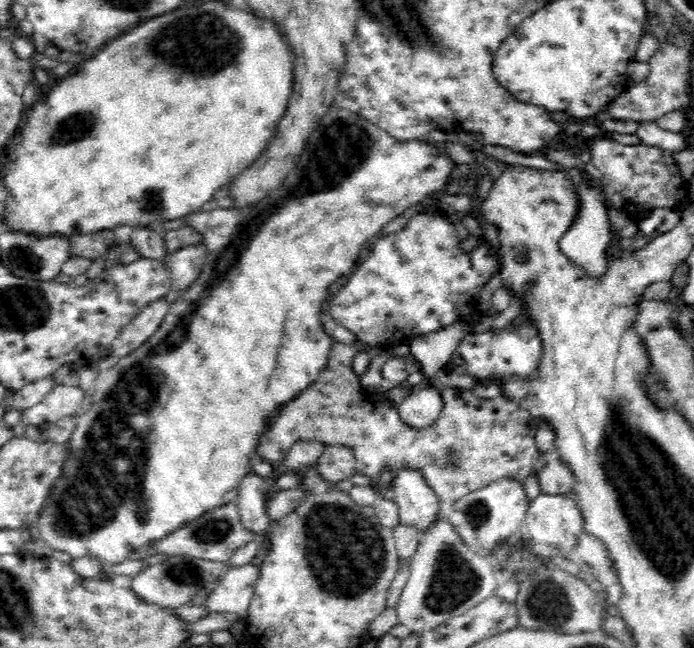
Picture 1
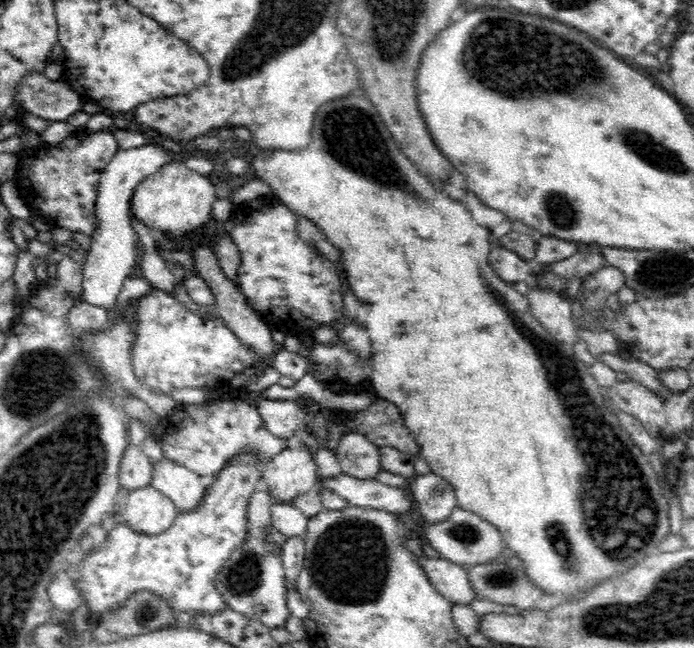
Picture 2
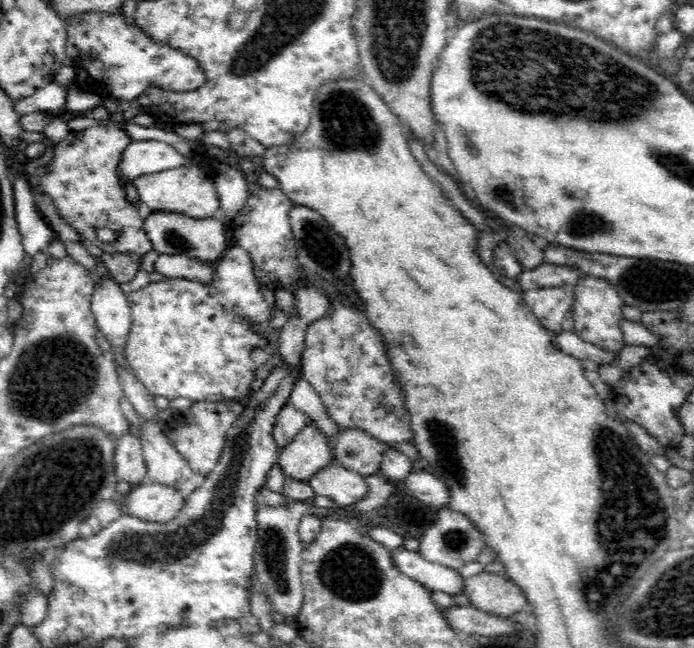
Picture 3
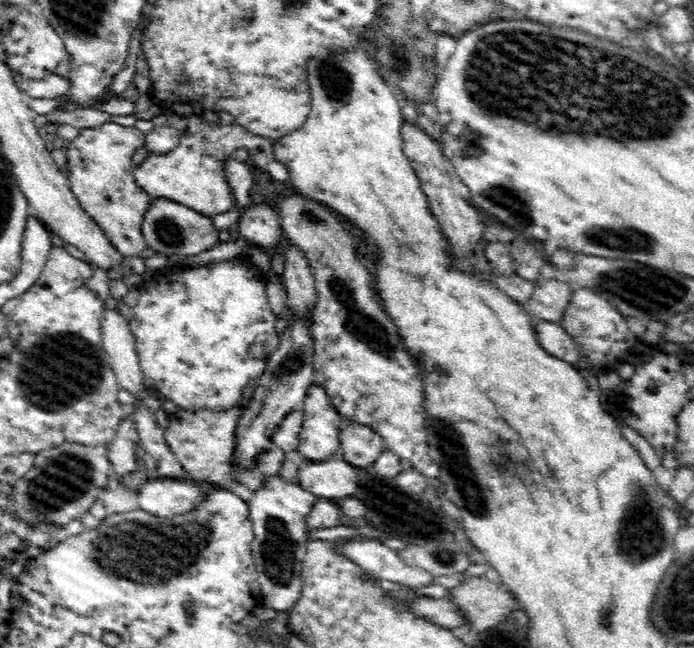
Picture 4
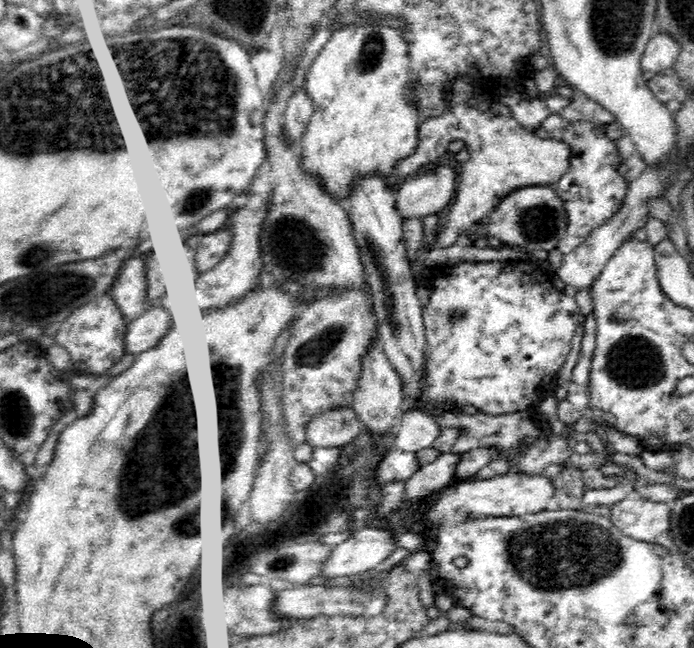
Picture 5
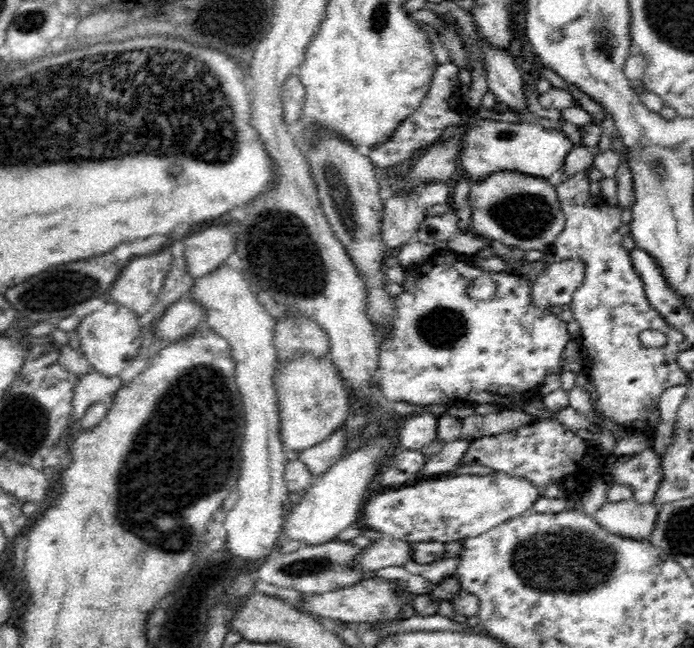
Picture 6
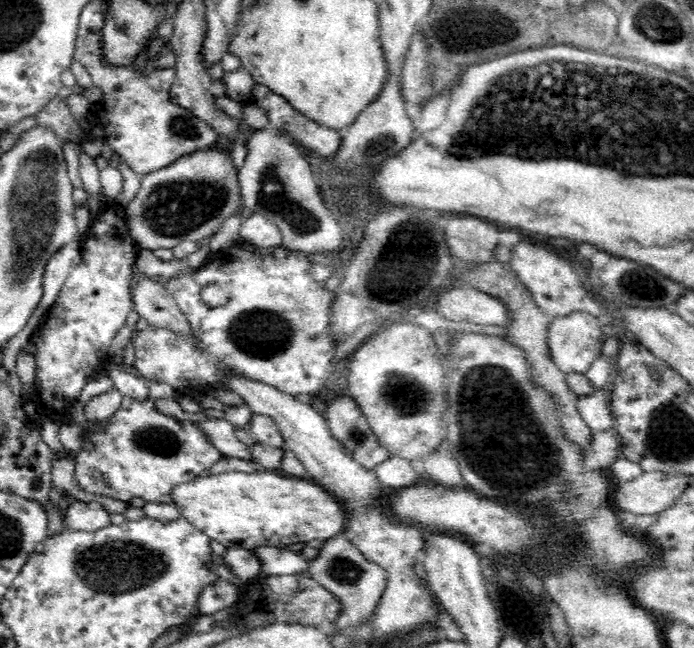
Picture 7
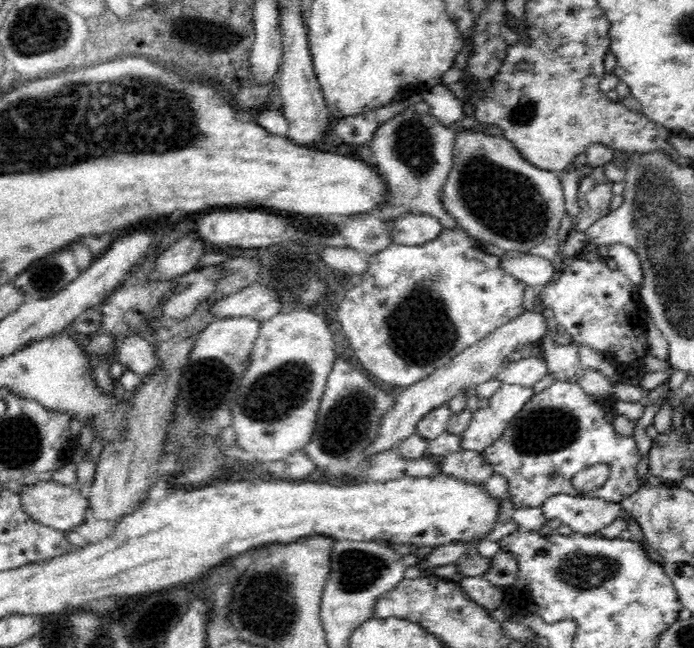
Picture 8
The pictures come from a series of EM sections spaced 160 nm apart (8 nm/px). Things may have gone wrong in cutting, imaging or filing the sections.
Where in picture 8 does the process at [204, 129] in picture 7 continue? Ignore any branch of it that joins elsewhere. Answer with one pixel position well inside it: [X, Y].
[546, 99]

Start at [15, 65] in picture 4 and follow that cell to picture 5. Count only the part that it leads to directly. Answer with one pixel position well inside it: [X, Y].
[660, 51]

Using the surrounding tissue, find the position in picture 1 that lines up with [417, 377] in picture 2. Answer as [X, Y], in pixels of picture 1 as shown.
[276, 377]

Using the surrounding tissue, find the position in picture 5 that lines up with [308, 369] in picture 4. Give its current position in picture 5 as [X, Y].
[395, 367]

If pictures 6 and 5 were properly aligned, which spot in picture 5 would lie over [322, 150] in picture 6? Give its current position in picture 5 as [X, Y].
[333, 148]

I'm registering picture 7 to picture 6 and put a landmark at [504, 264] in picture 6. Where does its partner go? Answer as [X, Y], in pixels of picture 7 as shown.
[189, 264]

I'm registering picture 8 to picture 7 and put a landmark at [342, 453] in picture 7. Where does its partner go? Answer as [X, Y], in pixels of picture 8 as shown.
[351, 453]

